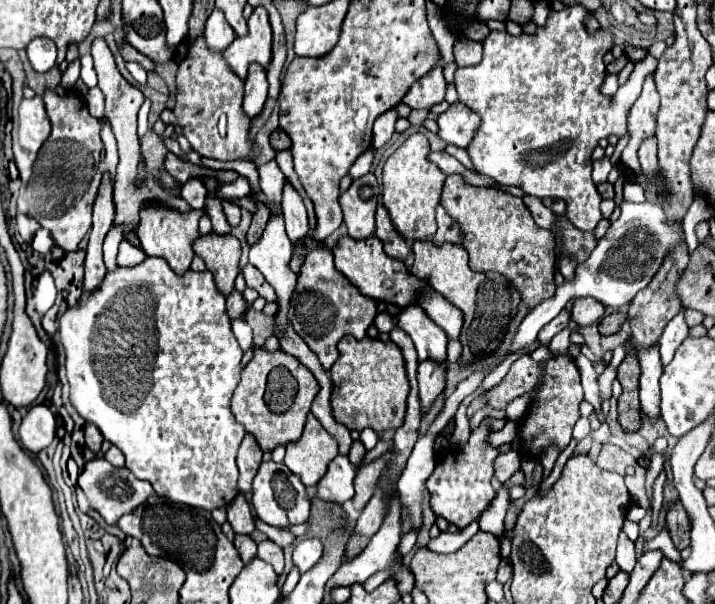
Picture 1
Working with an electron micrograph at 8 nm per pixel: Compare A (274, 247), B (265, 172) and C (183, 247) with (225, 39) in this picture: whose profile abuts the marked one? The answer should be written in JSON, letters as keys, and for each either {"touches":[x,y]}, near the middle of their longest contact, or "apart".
{"A":"apart","B":"apart","C":"apart"}

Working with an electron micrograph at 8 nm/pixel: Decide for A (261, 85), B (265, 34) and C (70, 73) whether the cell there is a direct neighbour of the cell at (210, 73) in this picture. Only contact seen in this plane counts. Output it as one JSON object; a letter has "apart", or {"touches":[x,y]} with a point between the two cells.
{"A":{"touches":[242,102]},"B":{"touches":[231,68]},"C":"apart"}

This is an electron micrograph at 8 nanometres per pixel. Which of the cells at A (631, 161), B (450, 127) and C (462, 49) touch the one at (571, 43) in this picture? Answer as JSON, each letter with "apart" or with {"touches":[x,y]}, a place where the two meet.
{"A":{"touches":[635,101]},"B":{"touches":[477,115]},"C":{"touches":[479,62]}}

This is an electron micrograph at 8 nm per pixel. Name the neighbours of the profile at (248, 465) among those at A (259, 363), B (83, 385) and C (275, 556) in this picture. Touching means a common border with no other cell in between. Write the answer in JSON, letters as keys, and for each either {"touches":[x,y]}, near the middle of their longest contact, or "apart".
{"A":{"touches":[256,440]},"B":{"touches":[236,463]},"C":"apart"}

